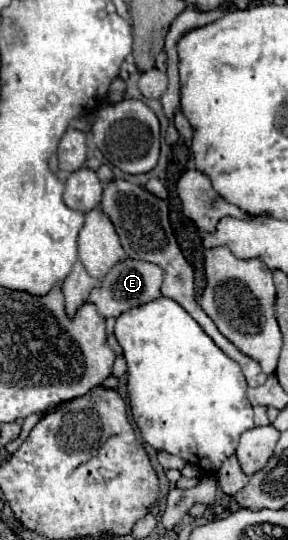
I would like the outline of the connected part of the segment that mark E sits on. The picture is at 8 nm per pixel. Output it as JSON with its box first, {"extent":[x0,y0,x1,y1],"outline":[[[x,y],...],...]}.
{"extent":[90,258,162,318],"outline":[[[122,258],[102,280],[102,284],[98,288],[92,288],[90,294],[90,302],[96,304],[98,314],[102,314],[104,318],[118,318],[122,312],[140,306],[144,302],[156,300],[160,298],[160,286],[162,286],[162,270],[152,264],[152,262],[144,262],[144,260],[132,260],[132,258]]]}

